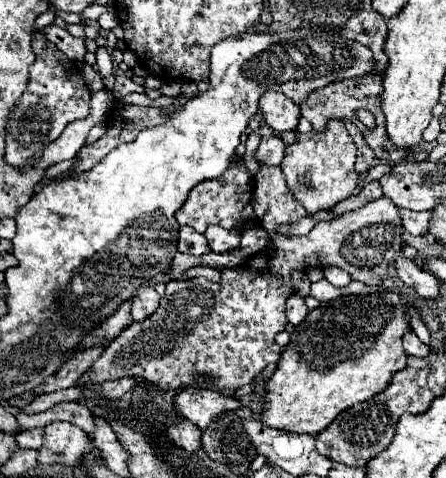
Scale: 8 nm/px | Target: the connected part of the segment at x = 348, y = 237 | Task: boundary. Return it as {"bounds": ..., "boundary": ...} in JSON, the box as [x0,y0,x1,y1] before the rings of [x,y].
{"bounds":[80,167,404,393],"boundary":[[[260,167],[254,181],[254,213],[272,237],[266,249],[254,253],[244,267],[222,269],[220,283],[210,283],[204,277],[170,281],[158,311],[144,323],[134,323],[130,329],[124,329],[82,375],[80,383],[140,377],[160,389],[182,389],[192,385],[190,373],[198,371],[218,377],[218,389],[234,393],[280,359],[282,347],[274,337],[288,323],[285,303],[293,292],[294,271],[334,265],[348,271],[352,281],[382,285],[390,263],[404,245],[398,207],[392,201],[380,197],[358,211],[316,223],[306,237],[284,237],[276,233],[276,225],[282,223],[282,213],[276,221],[276,215],[270,211],[282,209],[284,199],[292,199],[290,187],[280,167]]]}

